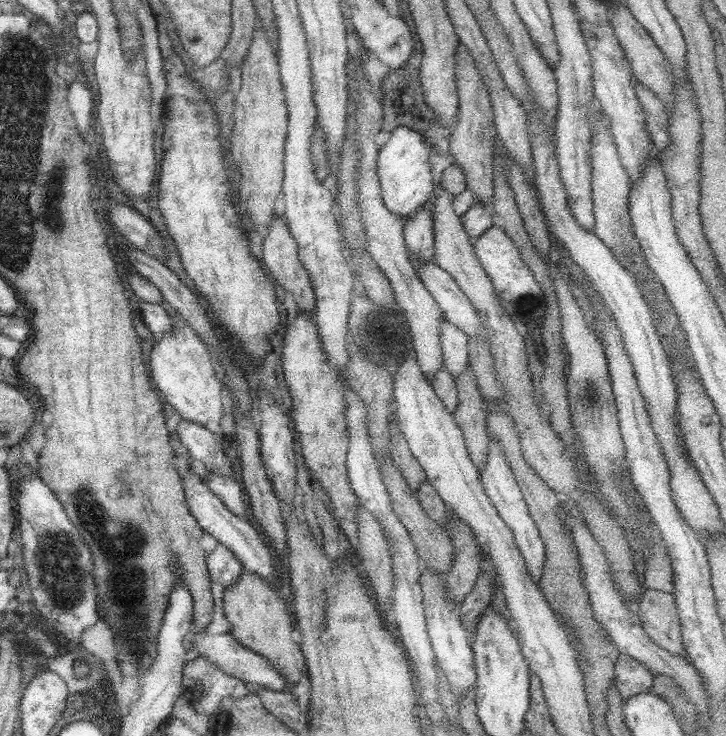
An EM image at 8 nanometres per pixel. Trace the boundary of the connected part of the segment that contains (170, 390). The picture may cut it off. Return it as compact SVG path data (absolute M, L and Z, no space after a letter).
M177 314L171 316L170 329L154 338L154 343L149 351L147 366L152 386L155 386L155 390L161 400L171 406L173 413L179 414L181 419L194 422L199 426L203 426L204 429L210 430L219 440L224 437L219 428L219 418L222 416L219 392L221 392L222 383L219 375L216 373L213 356L201 342L198 334L191 327L187 326Z

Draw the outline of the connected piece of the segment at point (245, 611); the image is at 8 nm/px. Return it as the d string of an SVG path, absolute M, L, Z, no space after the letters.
M217 543L217 547L207 555L206 569L210 582L221 584L221 588L225 588L222 608L230 635L279 671L279 675L287 681L287 688L283 692L289 693L301 678L304 659L298 643L291 639L294 622L291 613L285 607L285 597L256 574L242 574L241 563L222 544Z

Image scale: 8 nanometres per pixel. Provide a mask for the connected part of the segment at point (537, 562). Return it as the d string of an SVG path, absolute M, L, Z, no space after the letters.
M492 438L488 439L486 458L483 460L483 469L479 470L478 477L483 492L495 507L499 518L511 531L515 548L519 551L519 556L523 559L528 578L538 587L544 563L544 544L540 539L535 523L528 515L528 508L517 483L514 481L513 473L510 471L507 461L505 461L503 452L501 452L499 445Z

